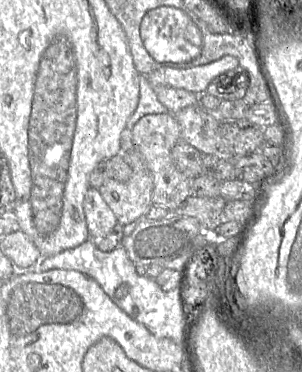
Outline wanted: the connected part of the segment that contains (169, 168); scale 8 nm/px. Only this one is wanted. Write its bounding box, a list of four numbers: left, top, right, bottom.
[131,112,192,210]

